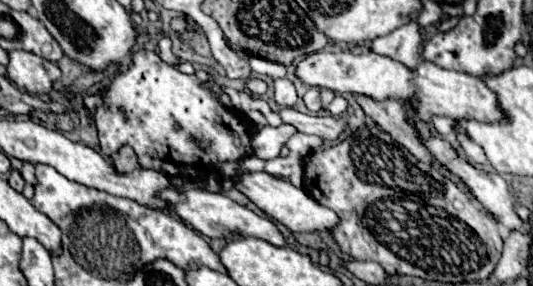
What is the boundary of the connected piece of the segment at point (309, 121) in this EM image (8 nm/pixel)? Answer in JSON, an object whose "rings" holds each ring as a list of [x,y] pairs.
{"rings":[[[282,108],[280,118],[284,124],[294,124],[294,128],[302,134],[314,134],[324,140],[336,140],[340,132],[346,128],[344,118],[332,118],[332,116],[308,116],[302,112],[296,112],[294,108]]]}

